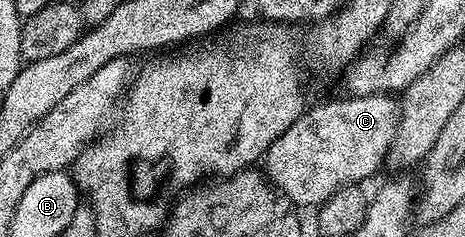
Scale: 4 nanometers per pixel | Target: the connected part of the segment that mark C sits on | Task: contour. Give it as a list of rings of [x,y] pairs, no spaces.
[[[374,93],[373,95],[365,95],[364,97],[353,97],[350,95],[343,97],[341,101],[323,101],[320,105],[312,104],[299,116],[297,123],[293,123],[293,127],[289,127],[289,131],[285,131],[285,135],[281,135],[267,149],[265,154],[265,162],[267,161],[267,166],[265,166],[267,179],[279,192],[284,193],[291,200],[291,204],[296,207],[302,207],[302,205],[312,205],[312,207],[324,205],[338,189],[343,189],[346,185],[359,185],[363,183],[366,177],[373,176],[379,168],[384,168],[387,160],[387,152],[391,150],[391,144],[397,135],[400,102],[394,96],[384,95],[382,93]]]

